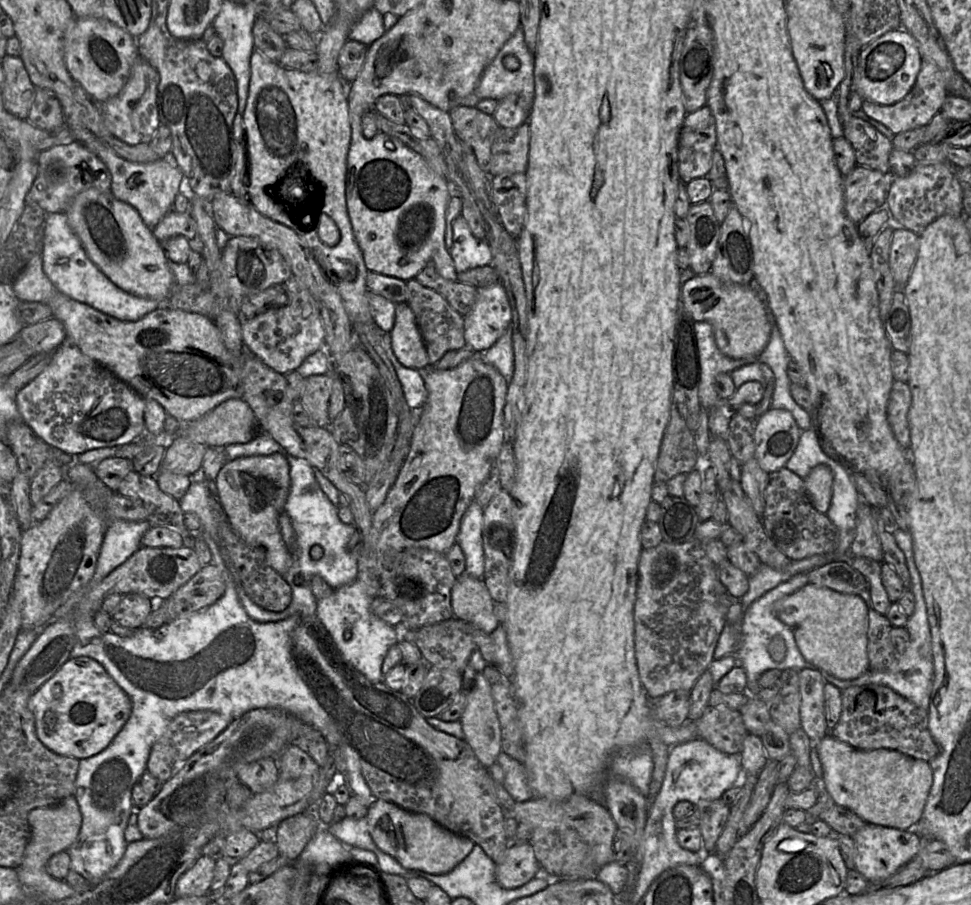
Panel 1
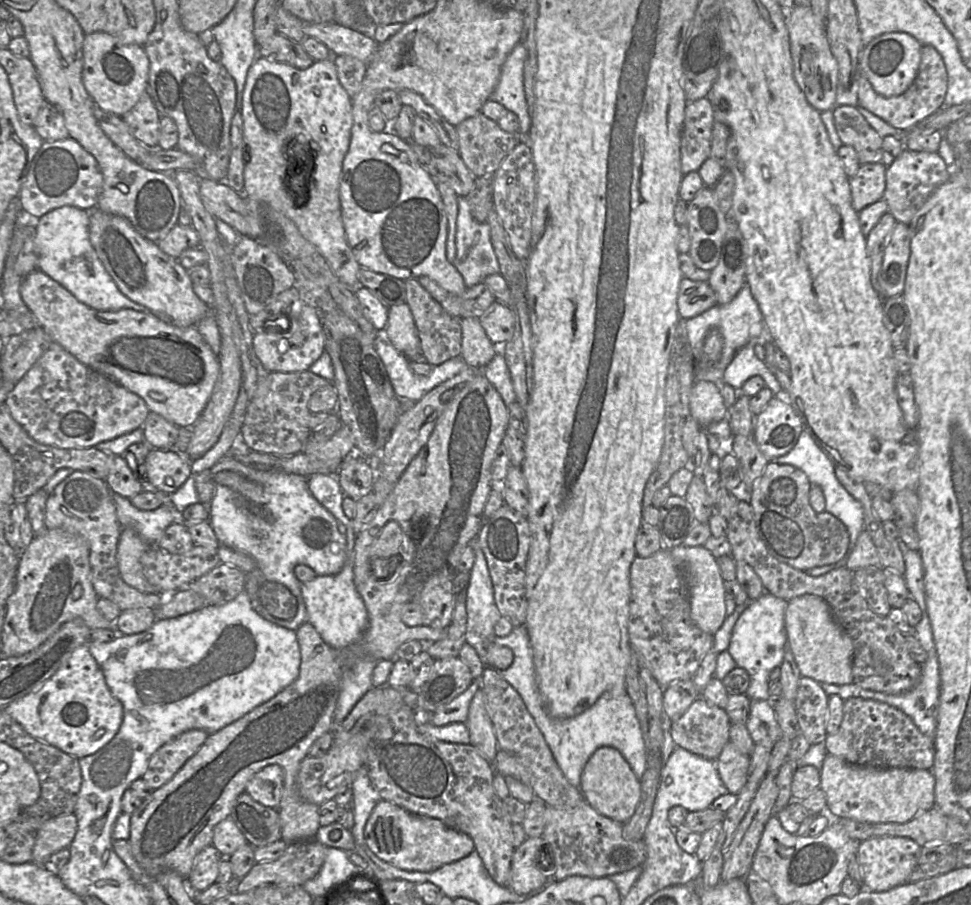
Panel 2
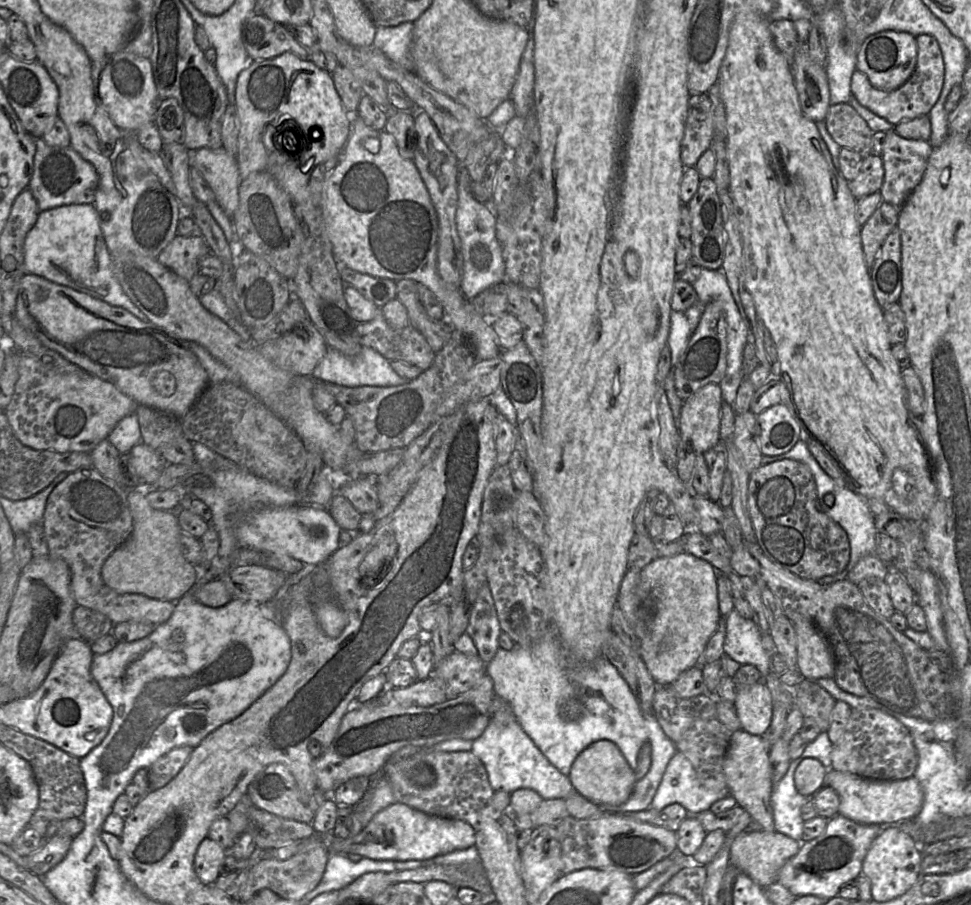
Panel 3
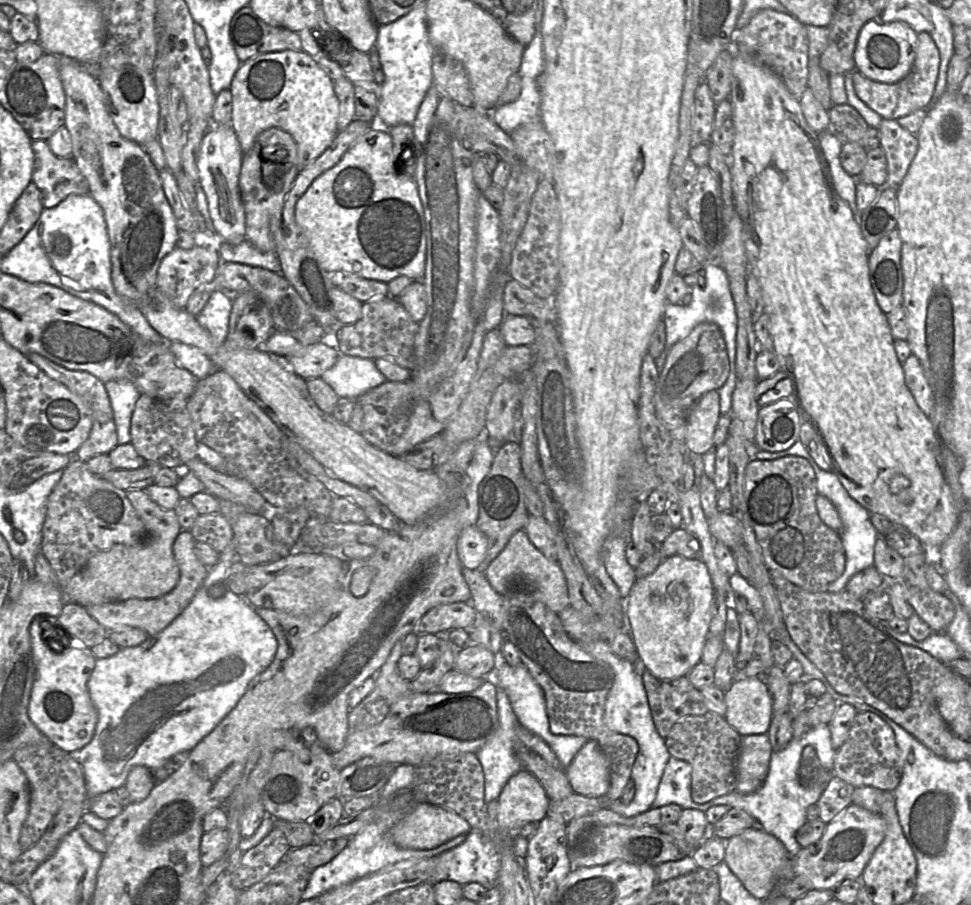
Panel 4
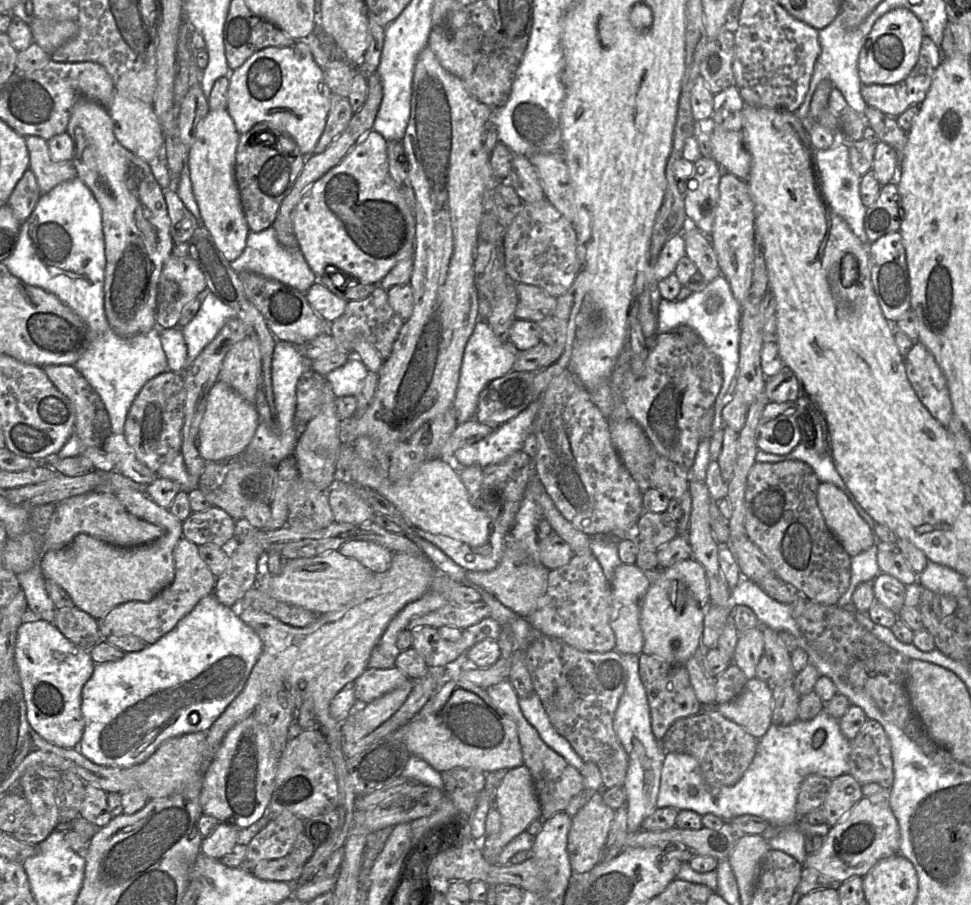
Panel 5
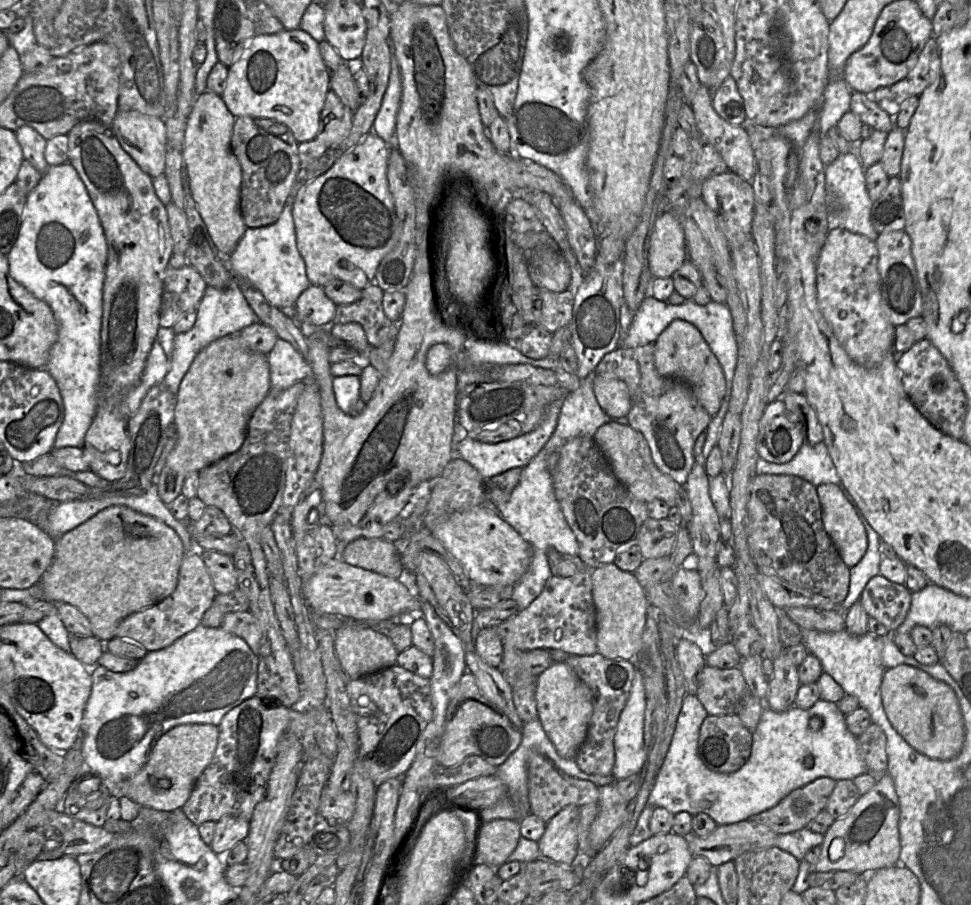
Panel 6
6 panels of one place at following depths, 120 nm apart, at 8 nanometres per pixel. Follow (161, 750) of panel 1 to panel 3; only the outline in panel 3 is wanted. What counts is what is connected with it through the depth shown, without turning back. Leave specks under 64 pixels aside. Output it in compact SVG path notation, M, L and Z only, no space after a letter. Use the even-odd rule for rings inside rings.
M180 746L159 757L148 768L149 790L165 786L182 769L194 747Z

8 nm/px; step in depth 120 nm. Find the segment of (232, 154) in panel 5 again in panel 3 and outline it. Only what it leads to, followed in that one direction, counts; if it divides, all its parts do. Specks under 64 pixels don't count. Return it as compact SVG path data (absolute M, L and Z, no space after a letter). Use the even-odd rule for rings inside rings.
M223 147L218 149L200 148L189 152L189 165L196 168L213 190L216 202L223 211L232 216L239 204L239 185L241 182L237 157L228 153Z

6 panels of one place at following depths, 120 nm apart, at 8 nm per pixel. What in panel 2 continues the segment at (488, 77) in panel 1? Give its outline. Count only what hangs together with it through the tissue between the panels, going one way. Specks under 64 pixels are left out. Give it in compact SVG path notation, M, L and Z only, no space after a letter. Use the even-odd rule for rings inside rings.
M520 41L508 55L499 82L489 99L517 115L520 136L526 135L531 128L531 116L524 89L525 61L526 49Z

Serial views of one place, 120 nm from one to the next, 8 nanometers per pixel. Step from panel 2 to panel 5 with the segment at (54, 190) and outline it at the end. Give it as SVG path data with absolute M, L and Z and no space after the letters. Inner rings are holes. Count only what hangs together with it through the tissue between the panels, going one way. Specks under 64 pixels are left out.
M28 136L25 142L30 157L29 168L36 176L42 194L51 191L61 183L78 177L72 160L61 162L52 160L47 140L38 136Z

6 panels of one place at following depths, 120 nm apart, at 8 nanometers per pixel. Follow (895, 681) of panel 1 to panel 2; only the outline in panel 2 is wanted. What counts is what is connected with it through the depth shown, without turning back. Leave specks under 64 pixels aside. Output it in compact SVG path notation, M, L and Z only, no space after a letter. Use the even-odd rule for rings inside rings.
M922 617L920 622L911 629L911 632L920 641L921 645L927 653L926 661L921 664L920 679L912 689L900 694L893 695L884 692L864 689L854 683L838 685L822 682L820 683L820 685L828 696L839 695L843 700L851 697L860 697L863 699L880 701L890 706L893 706L909 716L914 724L917 726L917 728L924 735L934 738L937 727L937 714L939 707L941 680L937 651L935 647L935 642L932 638L931 630L929 630L928 617Z

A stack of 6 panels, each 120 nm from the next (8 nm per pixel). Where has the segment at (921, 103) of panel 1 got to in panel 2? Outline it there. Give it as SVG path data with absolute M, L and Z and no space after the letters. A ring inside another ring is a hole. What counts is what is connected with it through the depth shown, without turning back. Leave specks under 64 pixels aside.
M930 45L921 46L921 57L916 77L909 88L900 95L885 97L878 94L864 74L859 74L858 104L899 132L908 131L917 122L927 118L942 108L947 91L947 72L942 57L937 50Z

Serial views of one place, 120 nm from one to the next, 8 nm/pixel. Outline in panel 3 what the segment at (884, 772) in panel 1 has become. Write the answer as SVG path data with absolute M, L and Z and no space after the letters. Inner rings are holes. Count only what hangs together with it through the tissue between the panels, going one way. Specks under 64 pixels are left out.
M829 768L824 784L832 787L839 796L838 814L860 824L897 825L916 817L924 800L923 789L914 776L901 780L873 780Z

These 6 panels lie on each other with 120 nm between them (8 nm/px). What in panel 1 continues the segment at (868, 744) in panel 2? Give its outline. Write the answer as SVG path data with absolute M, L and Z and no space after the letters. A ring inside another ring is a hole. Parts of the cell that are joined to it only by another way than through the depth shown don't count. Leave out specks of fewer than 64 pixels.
M879 684L851 686L841 691L841 716L836 726L829 732L833 737L860 750L890 749L924 761L931 761L938 753L939 746L934 741L928 727L928 710L922 709L893 689Z

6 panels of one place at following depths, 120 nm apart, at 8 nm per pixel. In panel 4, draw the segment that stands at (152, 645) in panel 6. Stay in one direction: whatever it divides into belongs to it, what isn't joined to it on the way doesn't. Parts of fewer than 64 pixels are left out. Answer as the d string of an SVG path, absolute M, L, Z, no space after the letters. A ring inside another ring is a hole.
M182 530L175 539L173 554L179 568L180 576L177 585L169 593L152 599L131 598L124 601L90 605L85 607L87 612L108 632L118 628L140 628L149 637L157 635L168 627L188 606L207 576L208 568L195 555L194 543L194 538L187 530Z

